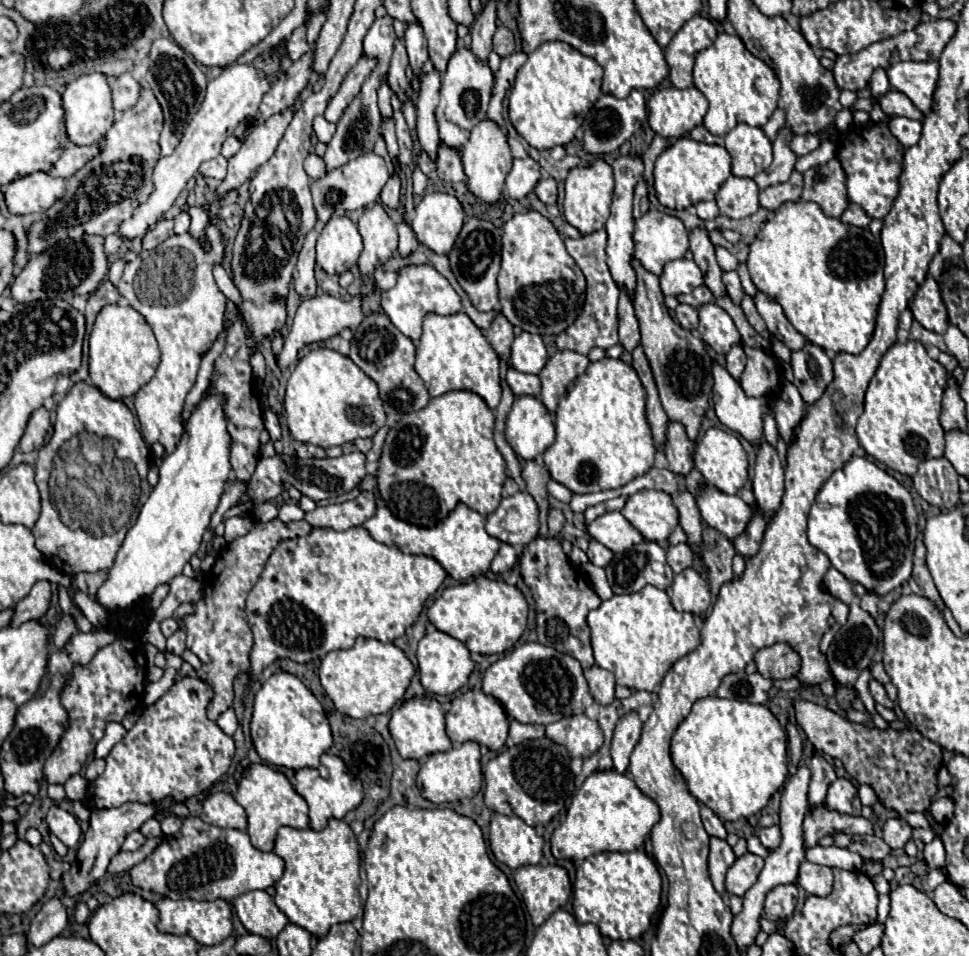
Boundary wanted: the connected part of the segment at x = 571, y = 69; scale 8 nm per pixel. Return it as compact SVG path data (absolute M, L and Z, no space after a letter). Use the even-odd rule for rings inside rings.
M544 42L518 70L510 90L508 114L516 132L538 150L566 146L600 96L602 68L564 42Z

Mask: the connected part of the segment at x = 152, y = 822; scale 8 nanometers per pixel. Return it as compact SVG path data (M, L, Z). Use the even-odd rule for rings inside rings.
M150 818L146 820L142 826L140 826L140 832L146 836L146 838L154 838L154 836L162 836L160 832L160 824L156 818Z

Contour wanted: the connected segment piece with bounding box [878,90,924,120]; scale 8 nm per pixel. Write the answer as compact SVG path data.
M888 90L884 96L878 98L878 104L886 114L906 116L906 118L914 118L914 120L922 120L924 118L924 114L908 100L908 96L904 96L898 90Z

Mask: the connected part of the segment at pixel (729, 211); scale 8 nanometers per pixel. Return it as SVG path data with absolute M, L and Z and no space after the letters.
M730 176L718 190L716 204L720 208L720 214L728 218L740 220L752 216L760 208L756 182L752 178Z

